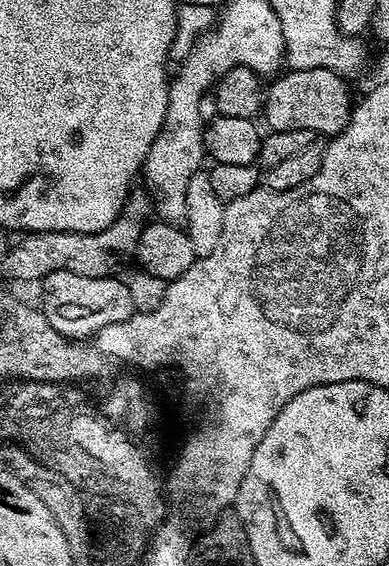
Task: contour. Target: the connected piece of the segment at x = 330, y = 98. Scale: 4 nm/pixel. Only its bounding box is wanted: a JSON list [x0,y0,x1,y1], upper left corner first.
[262,69,354,135]

